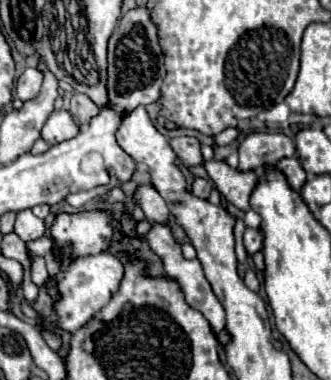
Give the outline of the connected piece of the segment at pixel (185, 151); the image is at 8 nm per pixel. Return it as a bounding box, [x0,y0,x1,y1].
[170,136,202,166]

